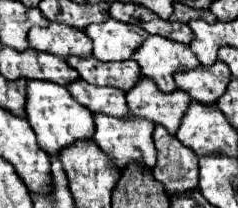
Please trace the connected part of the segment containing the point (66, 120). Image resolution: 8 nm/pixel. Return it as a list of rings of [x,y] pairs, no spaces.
[[[29,81],[27,83],[27,119],[37,135],[37,143],[47,155],[59,155],[65,145],[73,145],[75,141],[83,141],[93,137],[95,123],[89,109],[81,109],[69,91],[61,85],[45,83],[45,81]]]

